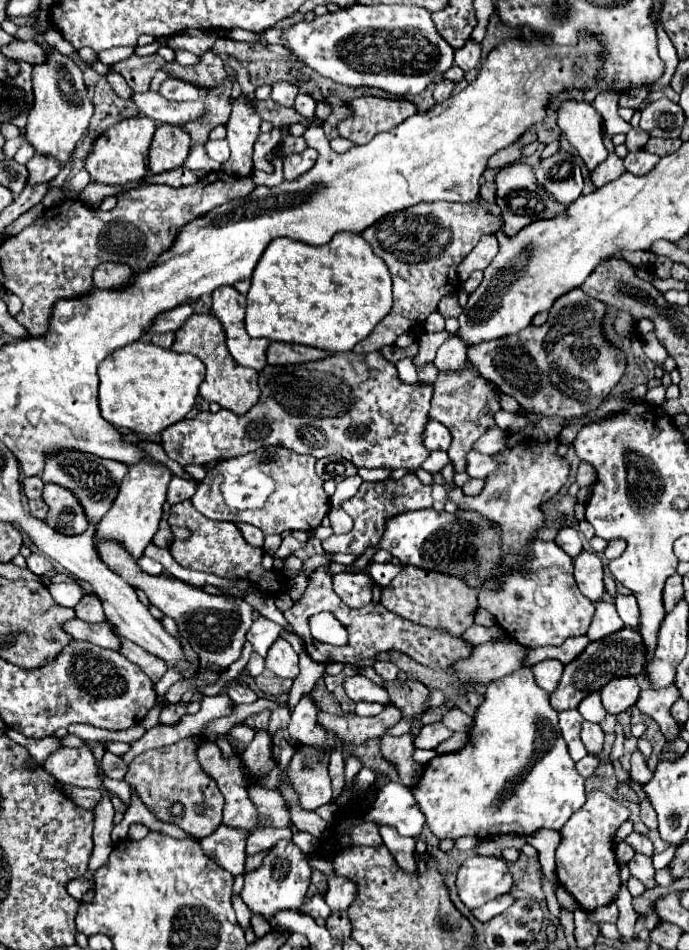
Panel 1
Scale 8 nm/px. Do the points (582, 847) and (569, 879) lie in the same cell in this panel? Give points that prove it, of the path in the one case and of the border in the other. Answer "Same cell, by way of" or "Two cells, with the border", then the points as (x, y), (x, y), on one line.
Same cell, by way of (576, 863)

